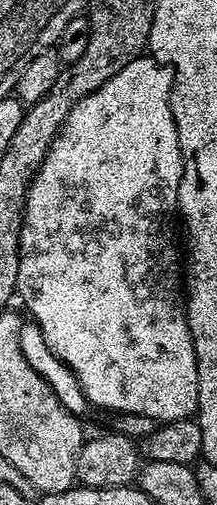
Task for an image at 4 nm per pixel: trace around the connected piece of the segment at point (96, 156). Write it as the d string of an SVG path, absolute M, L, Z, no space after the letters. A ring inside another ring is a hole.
M141 56L130 60L130 64L126 64L126 68L122 68L122 72L118 72L113 78L106 80L102 84L102 88L98 88L93 94L86 96L82 100L78 100L78 104L74 104L70 116L66 116L62 128L56 134L56 139L53 140L51 148L46 152L44 163L40 165L40 171L36 173L28 189L28 199L24 202L24 223L22 224L22 232L20 233L20 259L18 260L18 280L16 281L16 293L19 301L22 300L28 305L29 312L33 314L30 315L35 323L40 326L46 344L53 350L54 356L60 358L72 370L74 376L79 380L81 388L84 389L84 394L88 398L89 403L93 407L101 406L104 410L121 410L124 414L141 414L144 418L153 418L153 423L156 424L176 422L180 418L193 417L200 405L200 401L198 400L198 364L196 363L196 353L194 352L194 344L192 343L192 333L188 327L186 302L182 297L182 254L181 251L180 254L176 251L176 230L178 234L178 226L174 219L178 214L176 201L178 200L178 188L182 180L182 172L184 171L184 157L178 144L178 128L174 124L174 116L170 112L171 91L171 66L163 65L151 56Z

